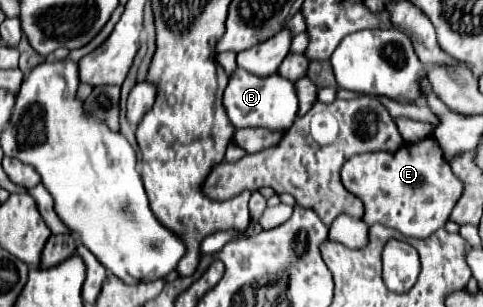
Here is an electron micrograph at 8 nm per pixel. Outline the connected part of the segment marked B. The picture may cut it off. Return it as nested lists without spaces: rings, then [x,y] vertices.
[[[241,67],[233,73],[229,79],[229,85],[225,89],[223,97],[227,115],[235,129],[245,129],[245,127],[277,127],[277,129],[289,129],[297,117],[299,109],[299,99],[295,91],[295,83],[273,73],[267,77],[253,75]]]

